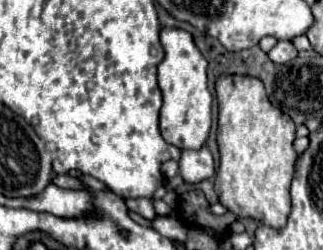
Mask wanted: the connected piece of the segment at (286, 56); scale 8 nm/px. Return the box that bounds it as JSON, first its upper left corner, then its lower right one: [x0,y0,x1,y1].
[269,42,297,64]

